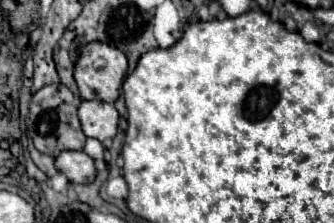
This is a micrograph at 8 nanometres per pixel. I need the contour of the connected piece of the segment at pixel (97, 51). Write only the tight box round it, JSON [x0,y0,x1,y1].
[74,43,128,103]

